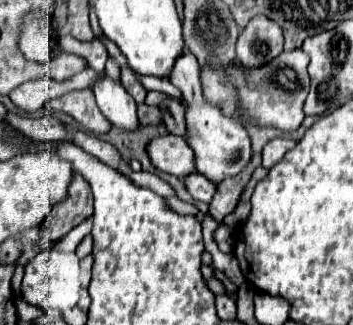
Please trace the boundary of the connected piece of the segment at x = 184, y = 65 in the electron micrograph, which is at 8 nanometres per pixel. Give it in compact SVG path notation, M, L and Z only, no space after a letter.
M186 49L182 53L182 59L178 59L178 63L174 63L170 81L182 91L182 97L188 105L188 109L186 109L186 127L188 127L186 141L190 143L190 147L196 153L196 171L206 175L210 181L220 183L226 177L238 175L238 171L242 171L242 167L246 167L246 163L252 157L252 143L250 143L248 131L238 121L222 115L218 107L208 105L204 101L198 73L200 73L198 61Z

